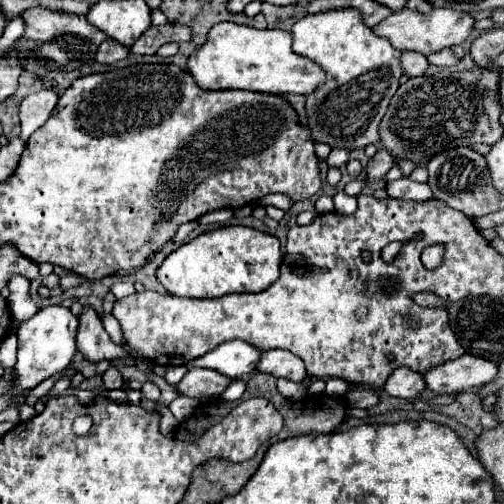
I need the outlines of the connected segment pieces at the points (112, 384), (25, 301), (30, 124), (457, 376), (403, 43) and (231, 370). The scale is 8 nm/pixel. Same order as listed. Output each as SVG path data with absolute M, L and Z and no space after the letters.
M109 367L103 373L103 387L107 391L111 391L111 389L123 389L123 377L121 377L121 373L115 367Z
M13 277L13 281L9 281L7 287L11 291L11 295L7 297L11 315L17 321L27 321L29 317L33 317L37 313L37 305L29 295L29 281L25 281L25 277Z
M37 91L27 95L19 103L19 119L21 119L21 137L29 139L29 135L45 125L53 107L57 105L59 95L55 91Z
M463 353L457 359L451 359L443 365L425 371L423 381L437 395L451 395L483 387L485 383L493 381L495 375L497 375L497 365L481 357Z
M405 7L397 13L391 13L381 23L377 23L373 27L373 33L389 39L391 45L399 51L417 51L423 55L431 55L445 47L455 47L455 45L463 43L469 37L469 33L473 31L473 23L475 21L469 17L469 13L457 13L453 9L433 7L431 13L423 15L423 13L417 13L417 11L411 11Z
M225 341L217 345L217 349L191 361L189 369L203 367L213 369L229 379L243 379L255 371L259 355L261 353L257 353L253 345L245 345L245 341Z

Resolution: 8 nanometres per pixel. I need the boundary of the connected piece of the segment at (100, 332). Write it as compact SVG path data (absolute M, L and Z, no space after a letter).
M85 305L83 315L79 317L79 331L77 331L77 351L89 361L89 363L101 363L109 359L120 357L132 357L136 361L143 361L140 357L133 357L127 348L115 345L107 331L103 329L99 315L93 307Z

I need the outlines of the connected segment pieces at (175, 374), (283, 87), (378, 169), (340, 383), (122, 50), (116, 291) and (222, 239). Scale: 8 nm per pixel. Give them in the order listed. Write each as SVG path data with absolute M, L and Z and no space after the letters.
M167 367L163 379L165 379L169 385L177 385L177 383L183 379L185 373L187 373L187 367Z
M217 23L207 41L191 53L187 61L187 71L193 81L203 91L225 91L225 89L243 89L255 93L301 93L309 95L309 91L317 89L325 75L319 65L305 57L297 57L291 49L293 37L281 29L253 29L237 23Z
M383 147L377 149L377 153L373 155L373 159L369 159L369 165L367 165L367 177L369 179L383 179L383 175L393 167L397 165L397 159Z
M333 377L327 381L327 395L345 395L349 391L349 383L345 379L339 379L339 377Z
M107 39L95 53L93 57L93 63L99 63L99 65L111 65L115 61L121 61L127 57L127 47L119 45L117 41L111 41Z
M117 281L117 283L111 285L111 293L113 293L117 299L121 299L121 297L127 297L127 295L135 293L135 289L133 289L133 283L131 283L131 281Z
M221 227L207 231L175 249L157 269L157 281L177 297L213 299L229 293L265 291L279 279L281 249L275 235L251 227Z

